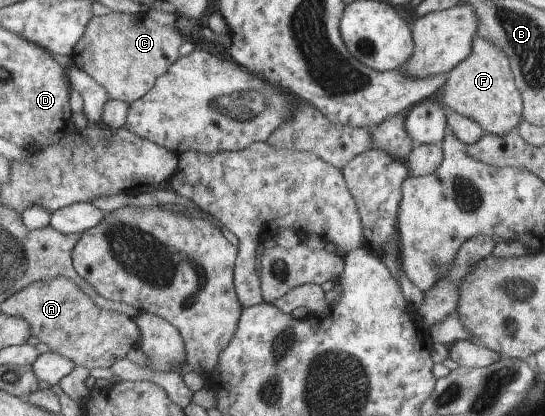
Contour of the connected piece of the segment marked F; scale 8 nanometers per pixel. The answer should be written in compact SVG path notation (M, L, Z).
M479 34L472 40L471 54L447 73L443 86L444 91L439 102L444 108L447 111L451 110L454 113L476 121L485 135L502 137L505 133L515 130L522 120L522 98L515 86L507 57L503 54L503 51L494 47L492 43L479 36Z

